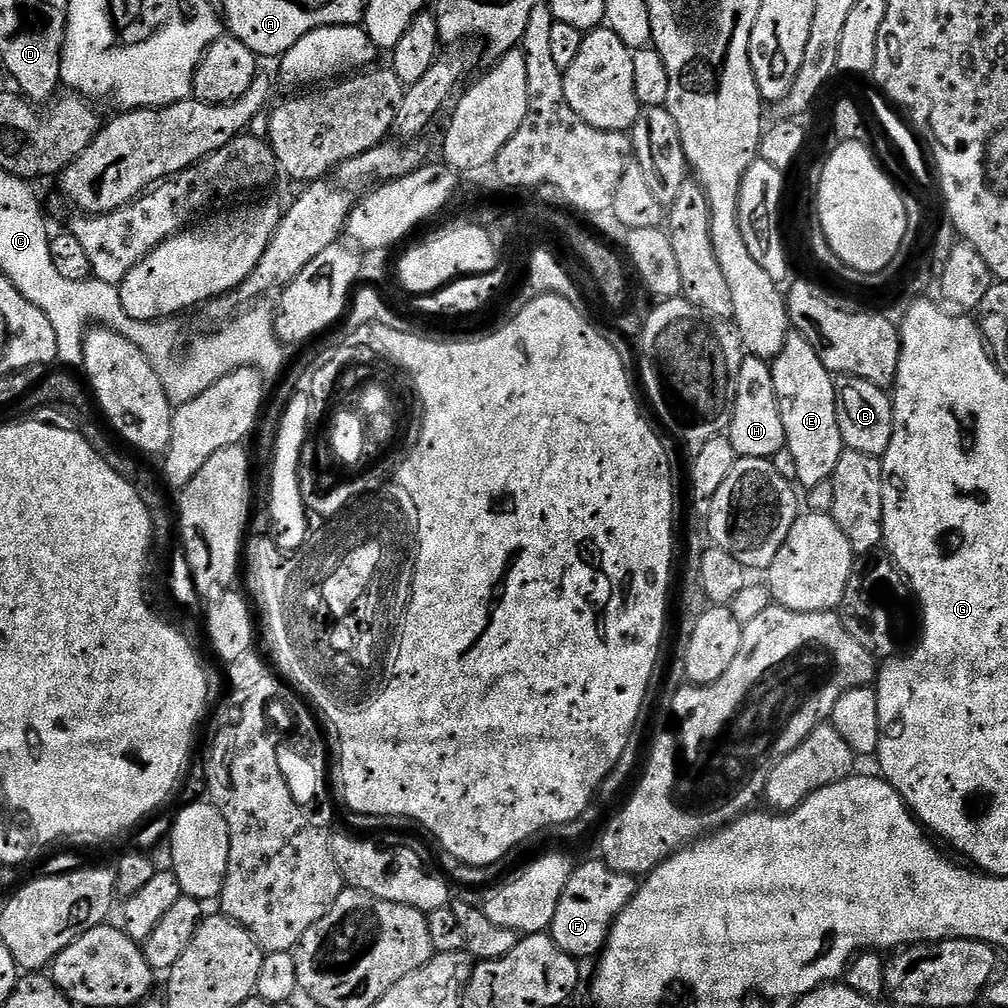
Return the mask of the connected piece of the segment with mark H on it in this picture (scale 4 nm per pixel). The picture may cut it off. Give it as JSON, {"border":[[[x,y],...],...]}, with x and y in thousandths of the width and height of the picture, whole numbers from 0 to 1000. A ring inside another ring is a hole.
{"border":[[[739,352],[732,367],[732,383],[728,395],[726,418],[720,430],[722,438],[728,442],[731,453],[765,456],[772,446],[780,443],[774,438],[776,411],[772,407],[772,391],[768,391],[768,375],[763,358],[751,353]]]}

